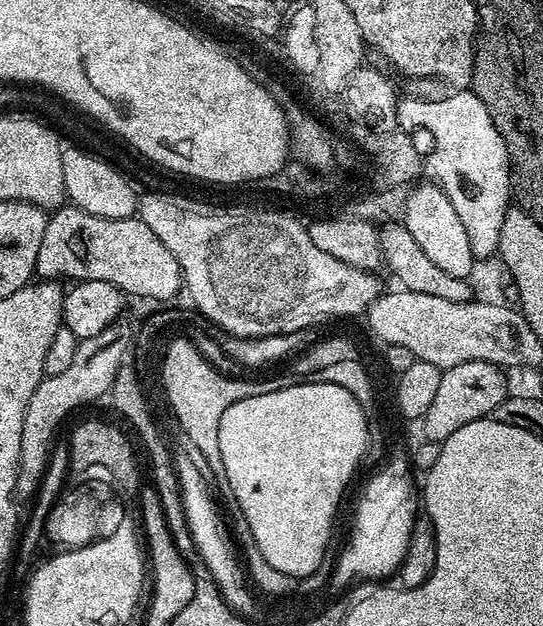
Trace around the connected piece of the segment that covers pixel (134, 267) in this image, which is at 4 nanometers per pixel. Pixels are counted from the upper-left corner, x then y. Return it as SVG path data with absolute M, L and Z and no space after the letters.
M63 205L47 218L34 269L37 278L42 281L66 281L66 278L70 281L108 281L127 296L139 295L142 299L170 299L184 287L182 270L176 257L172 257L168 245L164 245L164 241L160 241L160 237L156 237L156 233L152 233L142 219L101 219L73 205Z

